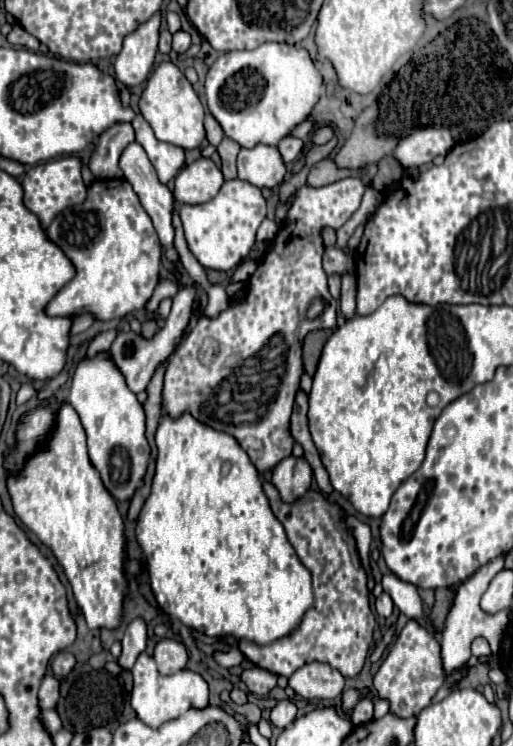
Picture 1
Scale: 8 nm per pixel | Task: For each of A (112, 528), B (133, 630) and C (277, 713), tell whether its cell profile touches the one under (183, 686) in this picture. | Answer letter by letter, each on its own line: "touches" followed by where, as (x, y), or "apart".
A: apart
B: touches (137, 658)
C: apart

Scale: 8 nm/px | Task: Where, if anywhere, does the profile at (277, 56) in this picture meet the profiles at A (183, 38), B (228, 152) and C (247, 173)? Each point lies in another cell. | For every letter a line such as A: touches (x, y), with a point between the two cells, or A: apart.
A: apart
B: touches (233, 141)
C: touches (259, 143)

